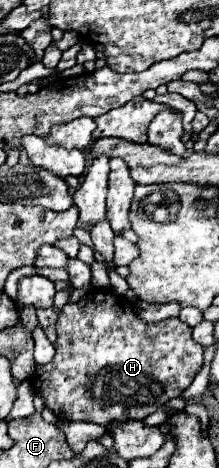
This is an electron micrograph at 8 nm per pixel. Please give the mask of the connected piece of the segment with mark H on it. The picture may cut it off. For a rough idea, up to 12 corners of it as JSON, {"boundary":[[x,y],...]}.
{"boundary":[[91,290],[65,304],[35,394],[59,420],[143,420],[203,346]]}

